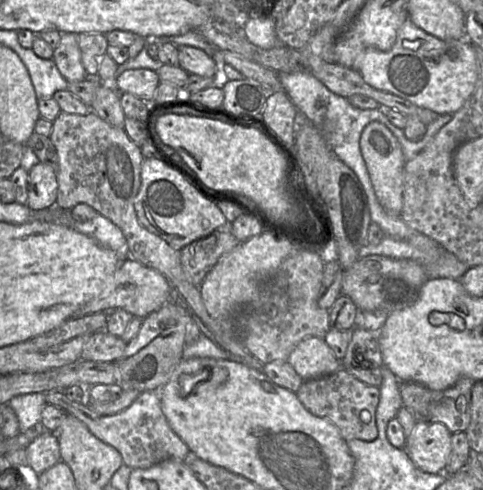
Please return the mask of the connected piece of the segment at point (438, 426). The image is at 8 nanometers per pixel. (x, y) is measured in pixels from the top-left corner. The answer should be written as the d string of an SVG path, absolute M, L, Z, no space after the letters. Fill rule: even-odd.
M416 421L404 446L410 459L423 472L444 472L451 454L451 435L442 423Z

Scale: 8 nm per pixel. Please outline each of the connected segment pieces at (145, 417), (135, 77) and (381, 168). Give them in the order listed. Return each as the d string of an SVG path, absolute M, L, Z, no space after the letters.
M48 390L43 393L47 404L52 404L63 413L83 422L99 440L118 450L123 463L132 469L149 468L165 460L183 461L190 451L169 426L161 409L158 391L141 392L128 408L114 415L99 415L87 404L67 398L63 390Z
M139 68L123 71L113 80L112 85L119 93L130 93L149 103L154 100L159 82L156 71Z
M372 121L361 134L360 149L379 203L389 215L400 216L405 159L399 141L384 124Z

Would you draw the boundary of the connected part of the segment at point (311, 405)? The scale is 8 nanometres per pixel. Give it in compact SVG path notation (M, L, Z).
M341 367L331 374L303 381L295 394L313 415L332 422L346 442L350 439L372 441L377 437L375 411L379 401L379 387L356 379L345 368Z

